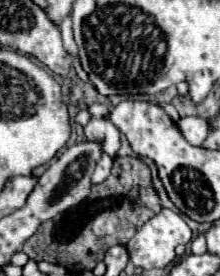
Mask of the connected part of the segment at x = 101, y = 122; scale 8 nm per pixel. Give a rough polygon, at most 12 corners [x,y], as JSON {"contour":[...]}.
{"contour":[[91,117],[83,127],[89,141],[101,141],[109,157],[117,155],[119,129],[109,117]]}

